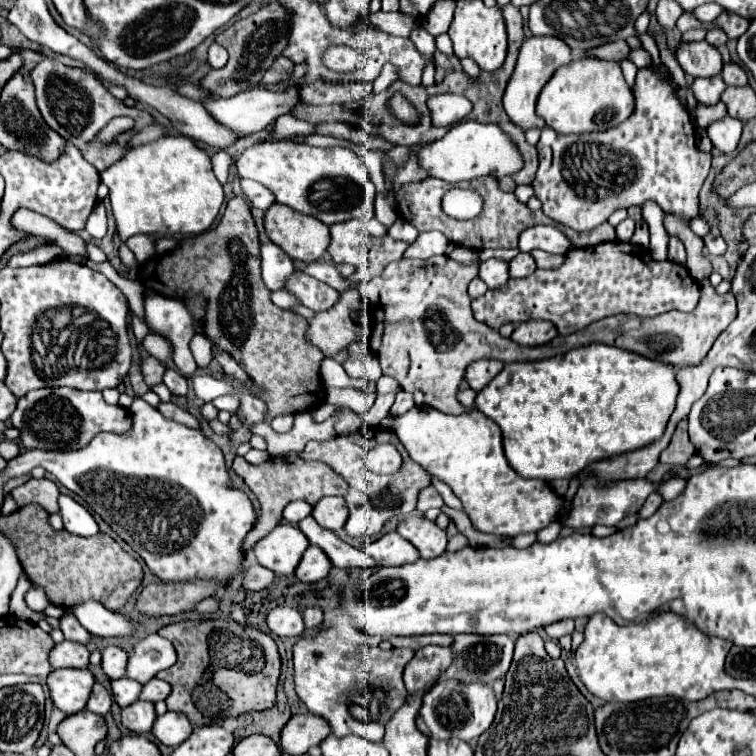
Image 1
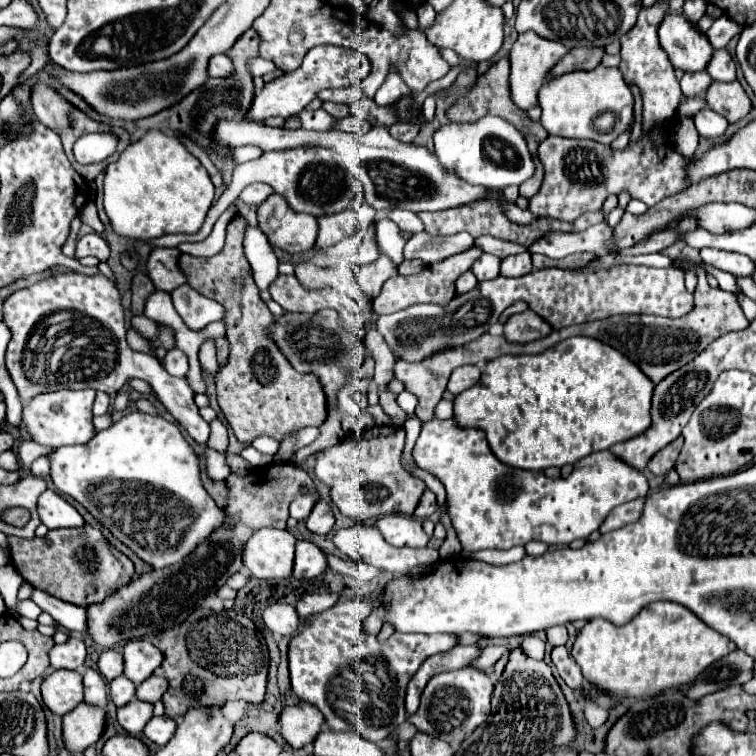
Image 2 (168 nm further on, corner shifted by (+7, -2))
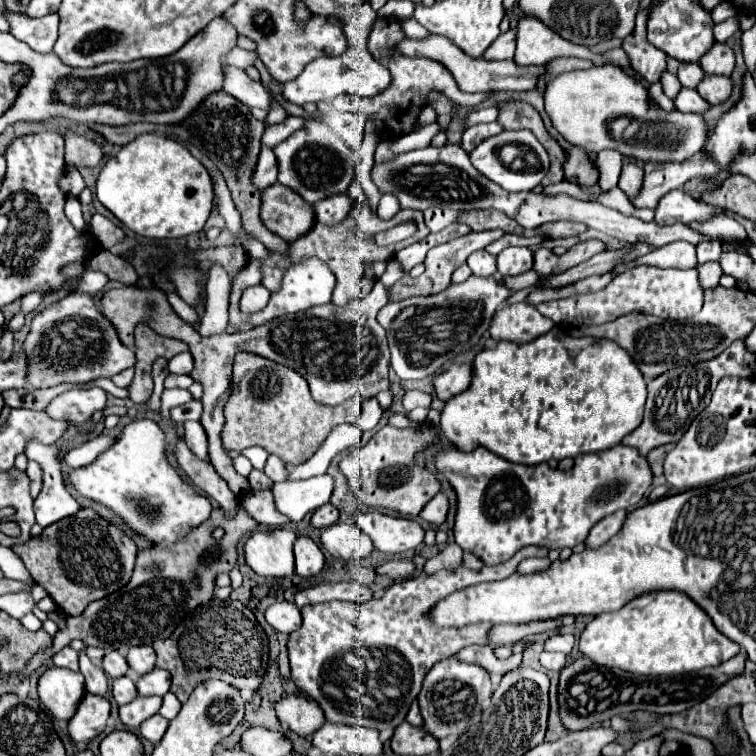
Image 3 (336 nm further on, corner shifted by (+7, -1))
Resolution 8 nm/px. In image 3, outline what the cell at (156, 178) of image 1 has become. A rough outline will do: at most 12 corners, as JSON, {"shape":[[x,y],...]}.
{"shape":[[139,134],[103,166],[97,198],[139,236],[203,230],[205,166]]}

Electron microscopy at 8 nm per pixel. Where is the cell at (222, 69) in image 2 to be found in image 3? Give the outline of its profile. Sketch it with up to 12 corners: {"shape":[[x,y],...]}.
{"shape":[[223,64],[223,90],[251,108],[269,110],[263,84]]}

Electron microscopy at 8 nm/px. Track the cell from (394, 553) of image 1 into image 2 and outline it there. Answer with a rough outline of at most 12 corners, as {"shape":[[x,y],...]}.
{"shape":[[367,523],[339,529],[335,547],[353,561],[403,577],[439,561],[431,547],[393,547]]}

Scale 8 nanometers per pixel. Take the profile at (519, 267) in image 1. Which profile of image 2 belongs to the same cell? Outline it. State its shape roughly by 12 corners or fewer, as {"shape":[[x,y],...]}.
{"shape":[[529,251],[505,257],[501,275],[521,277],[533,271]]}

